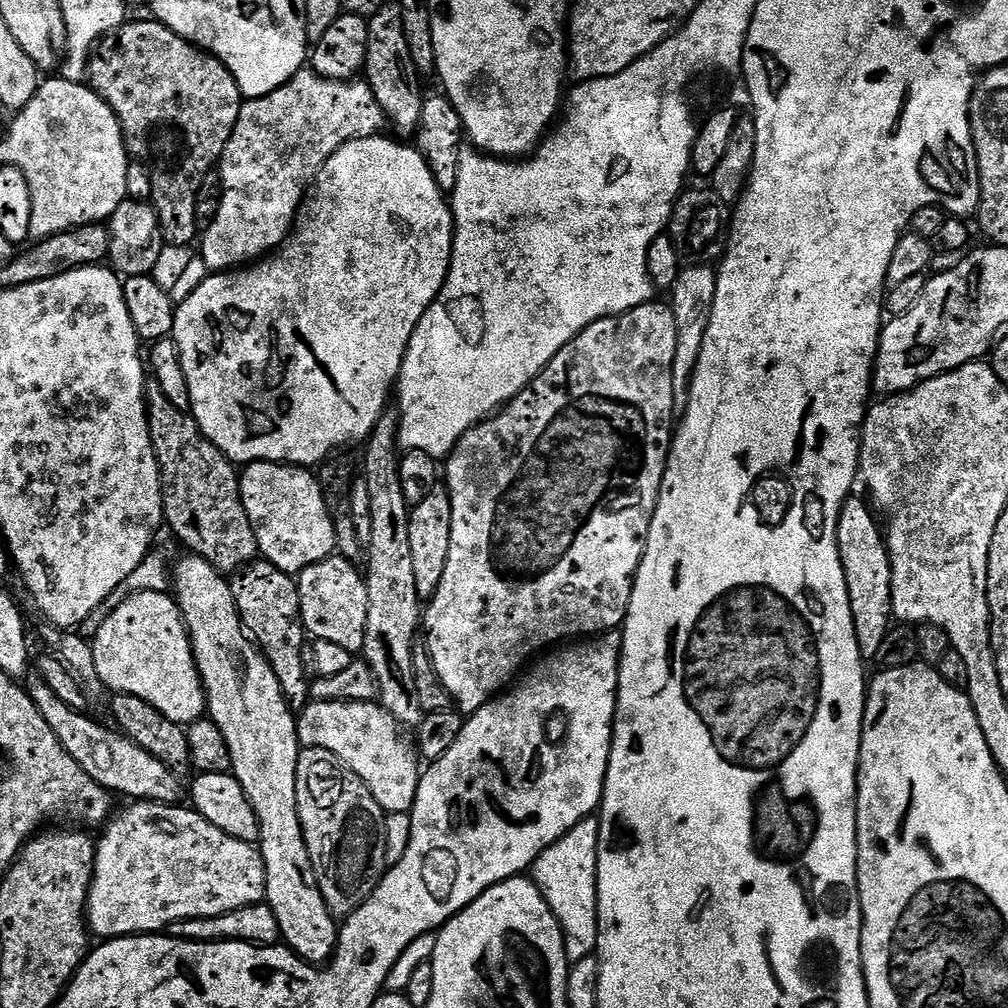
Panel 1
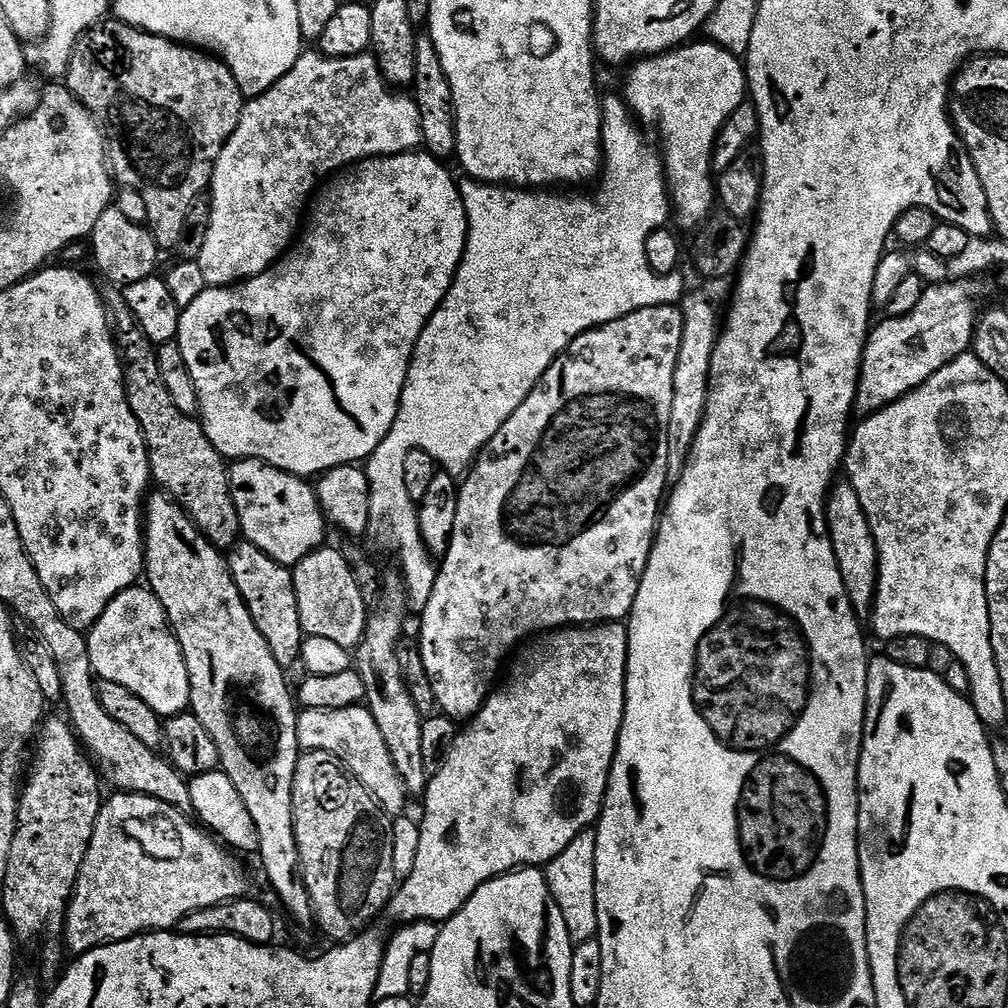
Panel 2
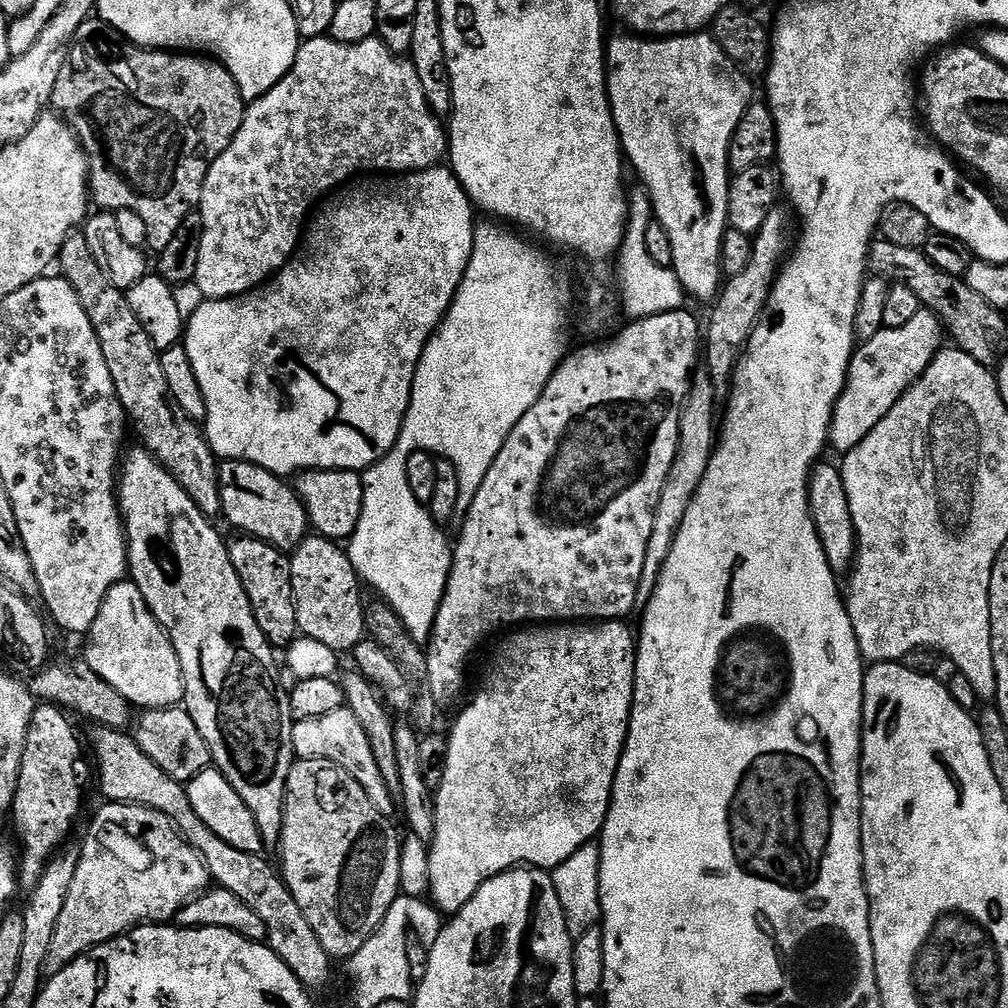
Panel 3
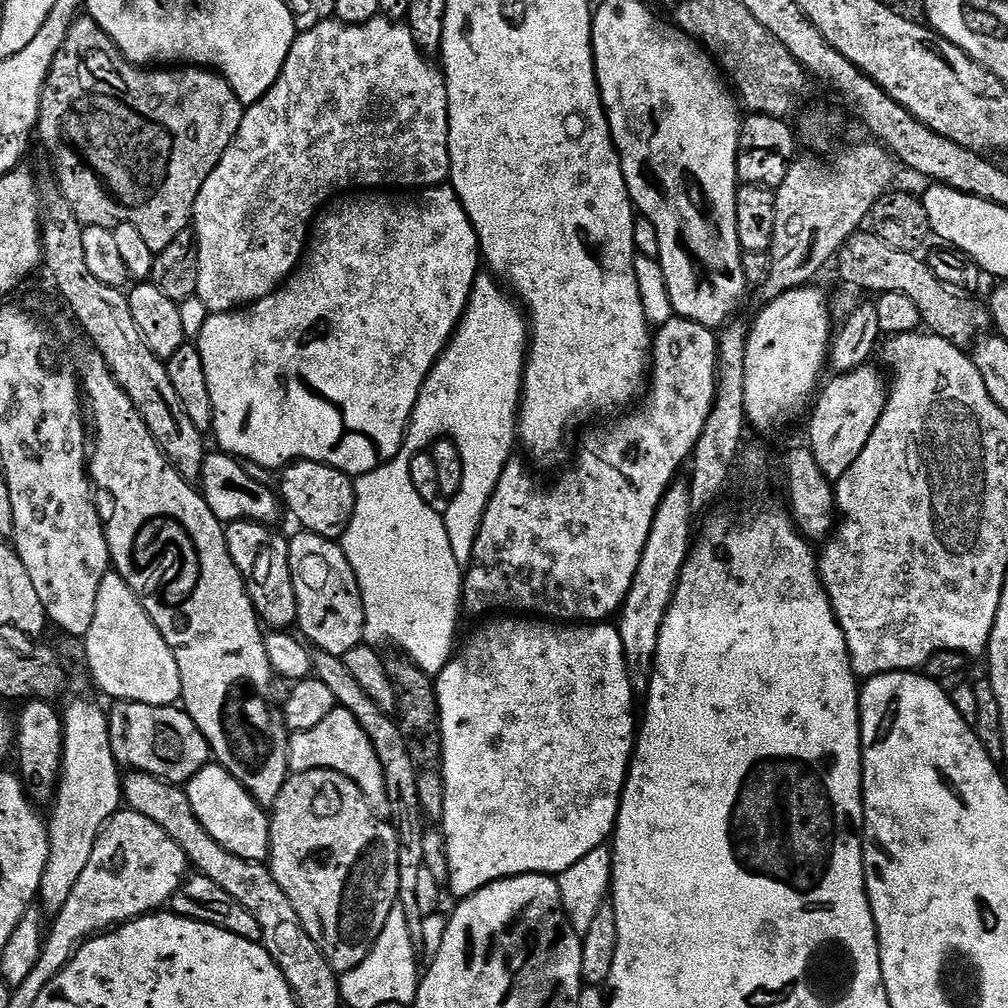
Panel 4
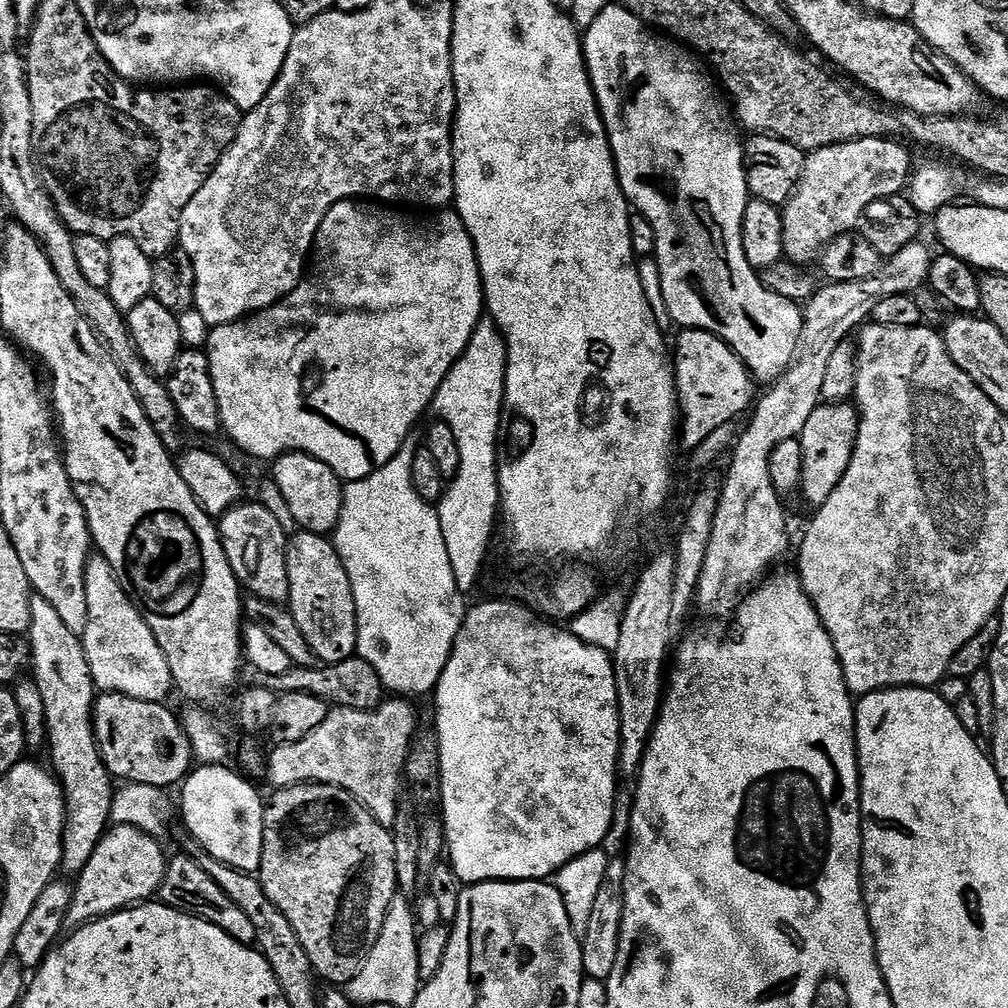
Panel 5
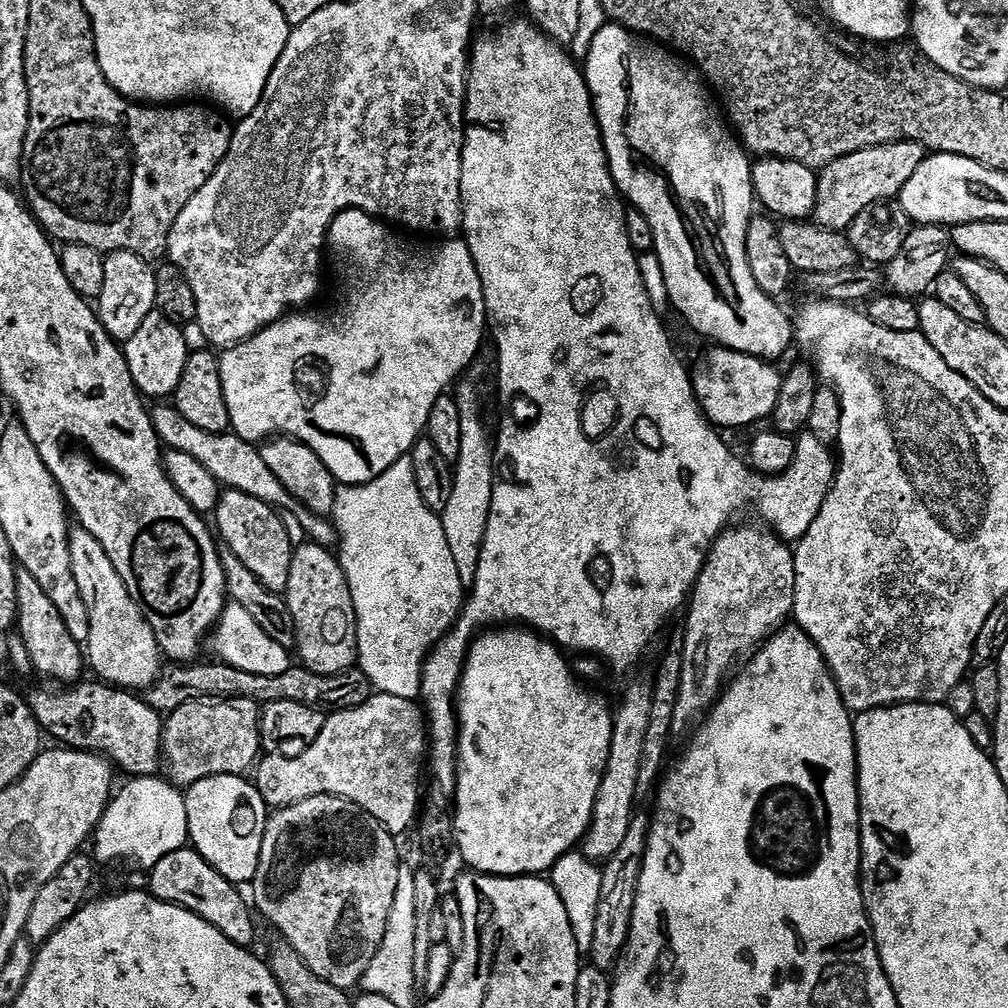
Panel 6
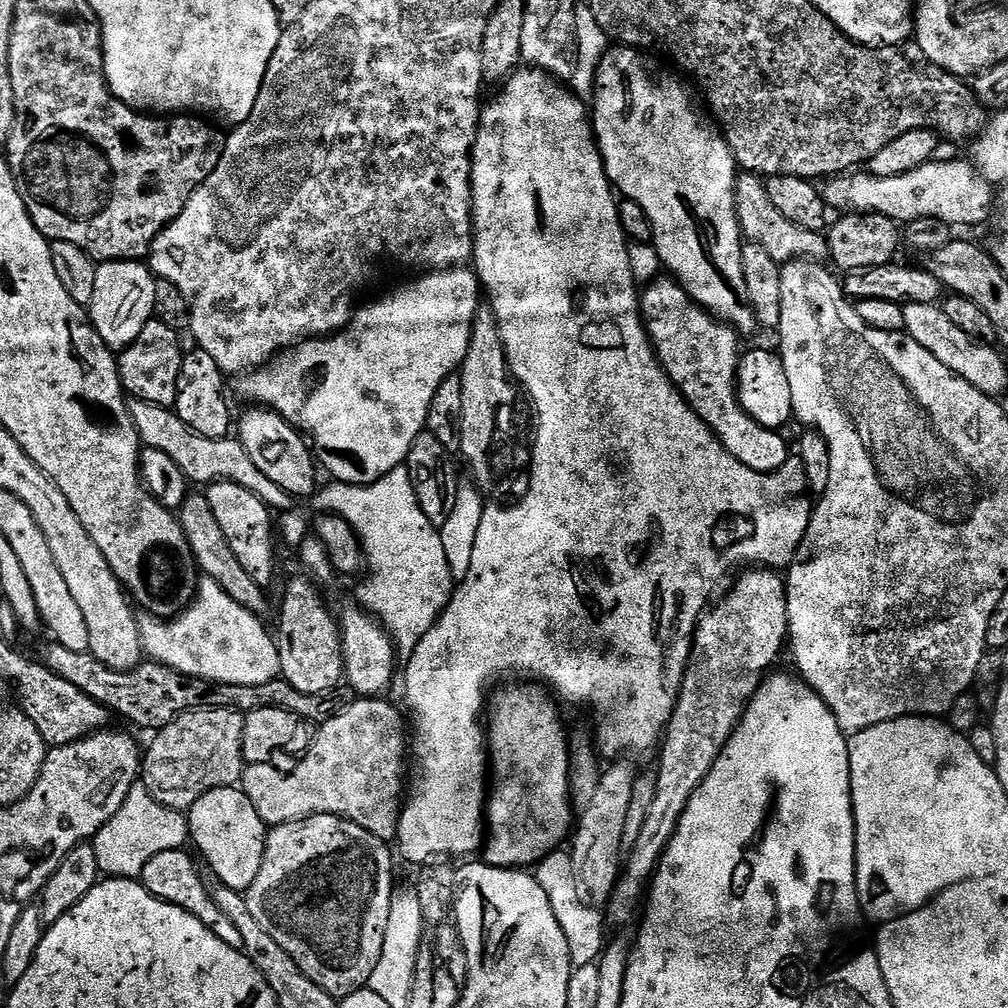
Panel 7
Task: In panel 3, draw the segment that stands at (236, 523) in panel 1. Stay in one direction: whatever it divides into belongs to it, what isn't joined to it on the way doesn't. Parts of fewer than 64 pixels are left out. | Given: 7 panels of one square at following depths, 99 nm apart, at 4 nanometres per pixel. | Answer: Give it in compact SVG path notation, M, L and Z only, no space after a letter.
M82 234L66 238L60 248L58 272L70 282L70 286L74 286L78 302L82 302L90 318L90 326L94 326L94 334L98 334L106 366L110 369L110 378L114 378L116 397L118 402L122 402L131 431L133 428L140 435L139 443L171 474L174 482L178 482L186 494L190 494L190 502L194 502L204 516L219 517L224 507L218 457L210 450L201 425L195 424L186 410L174 402L174 394L170 394L170 385L162 374L160 352L154 342L150 342L146 330L142 330L142 322L138 322L134 310L130 310L125 289L114 286L110 278L102 274Z

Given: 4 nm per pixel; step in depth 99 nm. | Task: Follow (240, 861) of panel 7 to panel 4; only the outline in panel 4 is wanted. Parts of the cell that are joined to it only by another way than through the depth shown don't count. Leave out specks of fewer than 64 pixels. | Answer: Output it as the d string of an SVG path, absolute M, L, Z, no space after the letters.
M209 762L195 778L188 781L186 791L198 822L202 822L214 842L243 860L267 861L270 846L269 813L225 768Z

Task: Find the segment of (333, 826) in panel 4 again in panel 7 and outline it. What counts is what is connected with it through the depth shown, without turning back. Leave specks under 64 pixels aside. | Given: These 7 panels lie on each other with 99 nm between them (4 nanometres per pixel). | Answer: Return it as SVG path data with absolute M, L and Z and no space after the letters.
M318 814L310 818L278 824L267 833L264 841L262 870L258 870L258 878L249 886L246 893L250 914L254 914L254 919L261 924L262 930L266 930L270 934L270 938L274 938L274 942L278 942L278 946L282 946L282 950L286 950L286 954L290 954L290 958L294 958L298 970L302 970L302 974L306 974L306 978L310 978L318 986L322 986L322 990L326 990L326 994L343 998L367 989L370 978L374 974L374 966L378 966L378 958L382 958L382 942L386 942L386 922L390 922L390 906L394 895L392 852L388 848L391 847L374 834L370 834L370 830L362 830L362 826L358 826L353 820L347 820L334 814Z

